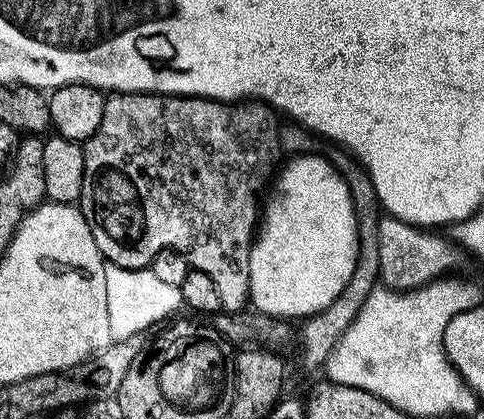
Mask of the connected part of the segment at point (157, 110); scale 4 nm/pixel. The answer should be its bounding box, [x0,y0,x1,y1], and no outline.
[79,92,281,313]

